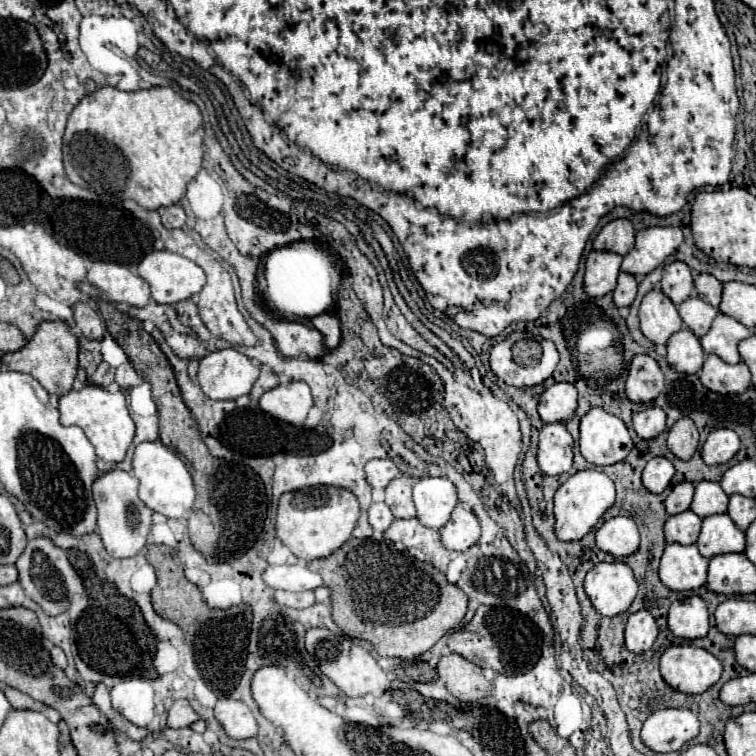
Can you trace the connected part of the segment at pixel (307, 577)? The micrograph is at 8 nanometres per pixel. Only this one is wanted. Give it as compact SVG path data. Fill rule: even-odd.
M304 564L268 566L262 572L262 580L270 588L280 588L280 590L288 590L288 592L314 590L314 588L322 586L320 574L308 570Z

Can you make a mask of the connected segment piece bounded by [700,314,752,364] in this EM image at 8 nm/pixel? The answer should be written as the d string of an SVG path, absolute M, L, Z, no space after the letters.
M718 314L712 322L712 328L706 336L700 338L700 344L706 354L718 354L724 362L738 364L738 342L748 338L752 332L726 314Z

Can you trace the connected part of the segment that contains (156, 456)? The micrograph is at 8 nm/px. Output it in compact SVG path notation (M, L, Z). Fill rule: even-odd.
M160 440L138 444L132 458L132 472L140 480L140 500L152 510L168 518L182 518L194 504L194 486L186 462L172 448L164 446Z

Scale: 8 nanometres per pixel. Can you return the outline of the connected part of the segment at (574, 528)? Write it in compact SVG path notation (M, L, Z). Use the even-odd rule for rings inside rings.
M582 470L570 476L554 494L554 534L558 540L574 542L582 540L604 516L604 512L616 502L616 488L608 474L600 470Z

